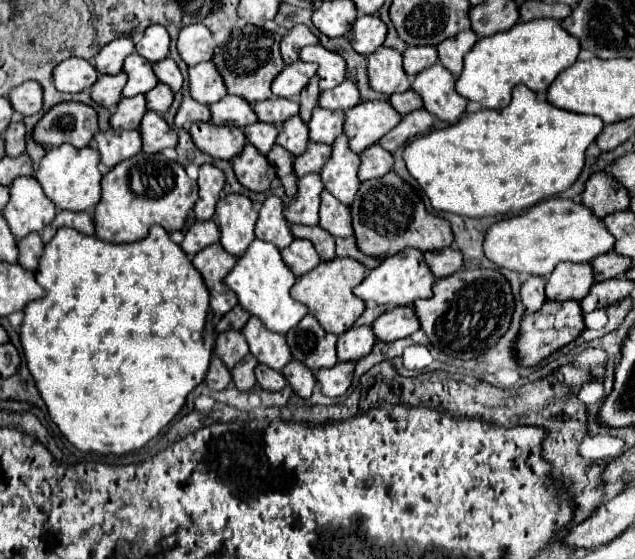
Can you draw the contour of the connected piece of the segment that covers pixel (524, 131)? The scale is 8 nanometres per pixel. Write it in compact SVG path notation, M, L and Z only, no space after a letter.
M517 86L517 88L513 88L513 100L511 100L511 104L507 108L479 110L479 112L463 116L459 122L455 122L455 124L451 124L451 126L447 126L443 130L433 130L433 132L429 132L425 136L419 136L405 148L403 158L405 158L409 174L421 184L423 192L429 196L431 206L435 210L455 212L459 216L471 216L471 218L497 216L497 214L515 214L515 212L521 212L521 210L529 208L529 206L537 204L543 198L549 198L549 196L555 196L559 192L565 192L579 178L579 174L581 174L581 170L585 166L585 150L589 148L589 144L595 142L595 138L601 134L601 130L603 130L603 120L597 120L597 116L577 116L577 112L561 112L561 108L553 108L553 104L549 104L547 100L539 102L539 96L535 96L529 88Z

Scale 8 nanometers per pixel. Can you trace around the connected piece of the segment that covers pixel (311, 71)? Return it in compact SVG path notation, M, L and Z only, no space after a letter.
M293 62L289 66L285 66L285 70L273 80L273 94L275 96L283 96L283 98L297 98L301 88L305 88L305 84L309 84L309 80L315 76L317 72L317 64L313 62Z

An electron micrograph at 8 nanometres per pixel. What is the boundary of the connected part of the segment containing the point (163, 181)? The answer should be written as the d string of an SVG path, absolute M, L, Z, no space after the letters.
M139 152L131 156L129 160L123 160L115 168L111 168L103 180L101 180L101 202L95 208L95 226L97 236L105 242L135 242L141 240L153 224L163 226L167 232L183 228L187 214L193 210L193 204L197 202L197 182L191 180L185 172L185 168L177 162L169 162L163 154L145 154Z

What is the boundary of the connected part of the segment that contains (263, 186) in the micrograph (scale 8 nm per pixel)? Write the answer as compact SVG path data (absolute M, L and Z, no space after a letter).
M247 144L245 150L231 160L231 164L233 164L237 180L253 192L269 190L273 178L277 176L273 164L269 164L267 156L257 152L253 144Z

